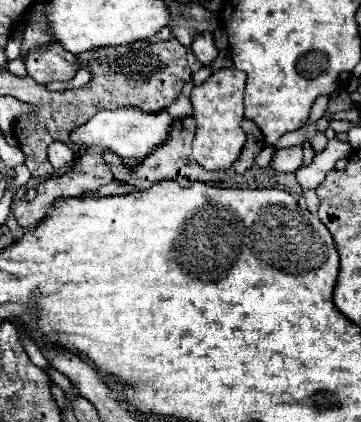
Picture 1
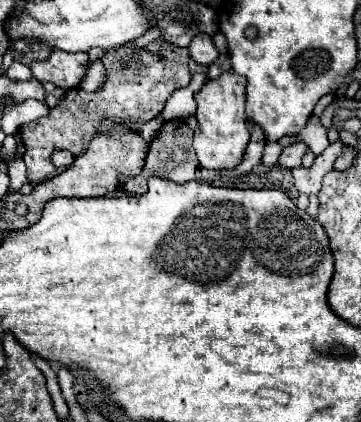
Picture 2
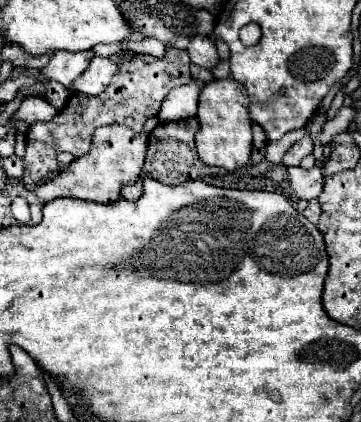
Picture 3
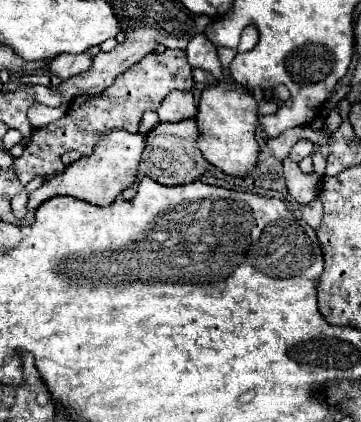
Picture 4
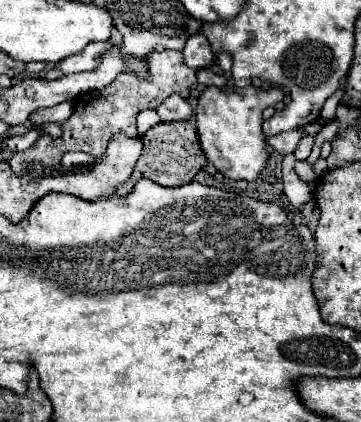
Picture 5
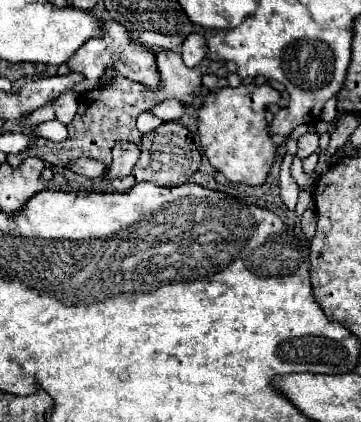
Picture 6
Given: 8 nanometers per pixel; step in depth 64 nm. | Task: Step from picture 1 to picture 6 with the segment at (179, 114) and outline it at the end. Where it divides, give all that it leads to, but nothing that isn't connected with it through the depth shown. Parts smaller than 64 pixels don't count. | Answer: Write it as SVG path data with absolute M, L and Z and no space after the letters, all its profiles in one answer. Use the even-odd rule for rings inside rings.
M164 100L164 102L156 104L150 112L154 116L158 116L160 120L170 122L170 120L178 120L184 114L184 106L178 100Z

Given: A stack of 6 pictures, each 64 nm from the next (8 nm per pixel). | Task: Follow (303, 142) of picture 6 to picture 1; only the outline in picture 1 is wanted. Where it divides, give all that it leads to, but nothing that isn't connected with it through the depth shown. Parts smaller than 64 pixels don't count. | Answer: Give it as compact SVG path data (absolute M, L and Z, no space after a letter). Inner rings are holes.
M302 146L276 150L270 168L276 172L296 172L302 166Z

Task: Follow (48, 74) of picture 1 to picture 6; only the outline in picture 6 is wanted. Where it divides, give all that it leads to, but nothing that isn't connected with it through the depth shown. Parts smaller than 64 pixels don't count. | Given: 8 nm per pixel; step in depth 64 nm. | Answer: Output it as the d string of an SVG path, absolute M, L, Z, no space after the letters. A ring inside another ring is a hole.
M106 20L104 22L104 36L96 36L92 40L86 40L86 44L80 46L80 52L76 52L76 56L72 56L72 60L68 60L68 66L74 72L80 72L80 74L86 76L88 84L84 86L84 92L98 86L98 80L104 74L104 68L112 68L118 74L126 76L128 80L144 84L148 90L154 90L160 84L160 74L156 72L156 54L154 54L154 50L132 42L130 32L116 20Z

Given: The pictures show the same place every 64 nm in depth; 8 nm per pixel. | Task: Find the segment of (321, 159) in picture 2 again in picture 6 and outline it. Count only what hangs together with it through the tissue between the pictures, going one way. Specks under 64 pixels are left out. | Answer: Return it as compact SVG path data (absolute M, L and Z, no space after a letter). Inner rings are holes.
M286 154L284 160L282 160L282 166L280 166L280 198L286 204L286 208L290 208L290 210L294 210L296 200L298 200L298 192L300 192L300 188L294 182L294 178L290 176L292 160L294 158L290 154Z

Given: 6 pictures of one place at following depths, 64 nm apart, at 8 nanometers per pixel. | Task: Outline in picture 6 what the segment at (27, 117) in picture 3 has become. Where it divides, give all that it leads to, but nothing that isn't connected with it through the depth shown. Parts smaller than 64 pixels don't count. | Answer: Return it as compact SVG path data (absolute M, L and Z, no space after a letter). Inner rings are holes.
M64 92L64 96L60 96L60 100L54 102L54 110L56 110L56 118L62 124L70 124L74 114L76 114L76 92Z

